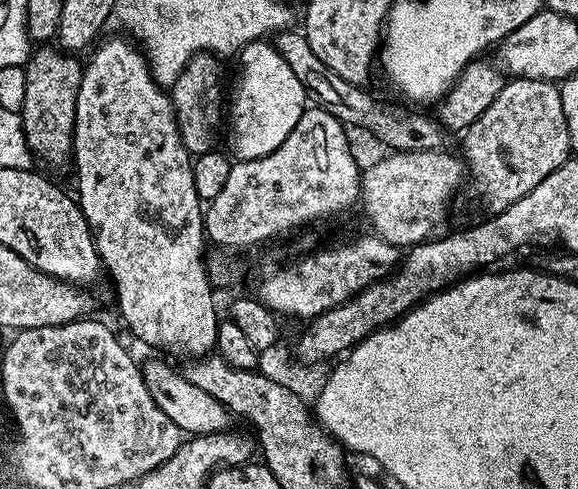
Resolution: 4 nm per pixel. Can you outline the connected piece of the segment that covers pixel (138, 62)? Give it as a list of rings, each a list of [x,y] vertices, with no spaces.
[[[121,37],[102,40],[81,75],[71,154],[72,164],[77,164],[75,197],[93,233],[102,266],[113,276],[117,305],[130,331],[145,345],[196,359],[214,352],[219,324],[207,268],[203,200],[196,193],[193,161],[177,126],[172,96],[153,78],[144,52]]]

